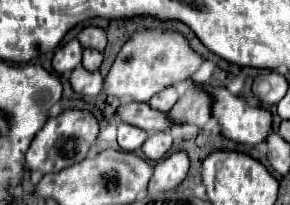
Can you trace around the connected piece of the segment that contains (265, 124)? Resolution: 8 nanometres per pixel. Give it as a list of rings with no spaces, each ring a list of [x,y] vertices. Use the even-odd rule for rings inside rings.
[[[208,87],[208,91],[216,97],[212,113],[222,127],[222,135],[246,145],[266,141],[272,129],[272,113],[264,105],[250,105],[242,97],[232,95],[228,89]]]

